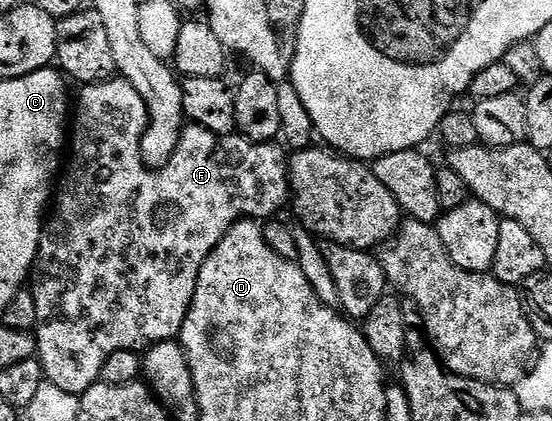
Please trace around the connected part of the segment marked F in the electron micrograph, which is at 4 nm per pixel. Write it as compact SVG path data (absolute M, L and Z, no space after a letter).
M122 78L102 80L96 84L84 84L78 89L79 101L73 104L73 119L69 124L69 159L57 180L57 191L53 196L53 211L43 225L43 233L39 239L39 249L35 255L35 266L29 277L29 290L33 294L33 302L37 302L37 322L33 329L35 341L39 347L37 359L43 368L46 383L61 386L69 394L82 397L94 384L100 383L101 366L105 366L105 358L109 354L117 354L121 350L139 352L146 350L153 344L160 344L166 340L175 340L183 328L185 318L189 314L189 306L193 302L193 294L197 290L197 278L209 254L229 234L229 230L240 220L256 222L275 218L279 212L289 204L291 195L291 180L289 177L289 156L278 143L268 142L254 144L252 140L238 134L218 136L201 126L188 123L179 135L177 150L169 158L164 168L148 168L141 158L141 138L147 129L147 107L133 90L133 86Z

